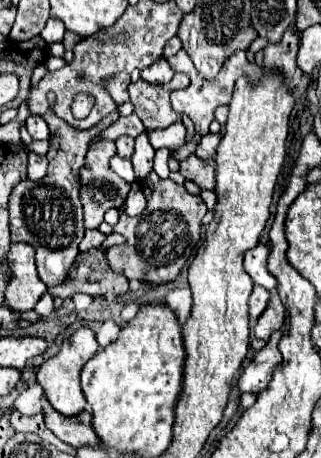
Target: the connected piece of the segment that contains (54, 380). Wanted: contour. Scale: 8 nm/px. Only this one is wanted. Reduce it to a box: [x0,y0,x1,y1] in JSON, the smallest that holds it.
[38,328,100,416]

